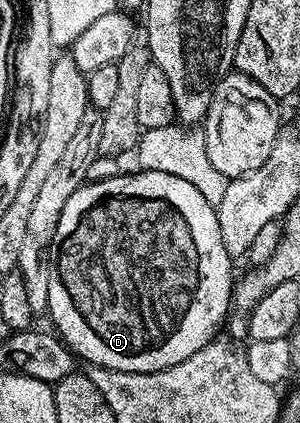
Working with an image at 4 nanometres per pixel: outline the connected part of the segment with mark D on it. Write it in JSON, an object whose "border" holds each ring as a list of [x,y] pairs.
{"border":[[[140,169],[135,172],[125,172],[119,177],[111,177],[105,181],[87,182],[78,191],[74,191],[66,207],[62,207],[62,219],[58,219],[58,231],[54,231],[52,249],[48,252],[50,299],[47,316],[52,317],[53,323],[56,324],[54,329],[60,340],[81,362],[127,373],[153,373],[166,367],[174,367],[174,363],[182,363],[182,359],[190,359],[194,351],[202,351],[202,347],[209,345],[219,334],[216,332],[219,331],[224,316],[227,315],[228,309],[230,313],[233,308],[234,261],[222,243],[222,227],[218,227],[216,206],[208,202],[206,195],[202,195],[202,191],[194,187],[194,183],[186,183],[186,179],[178,179],[178,175],[166,175],[166,171]]]}

